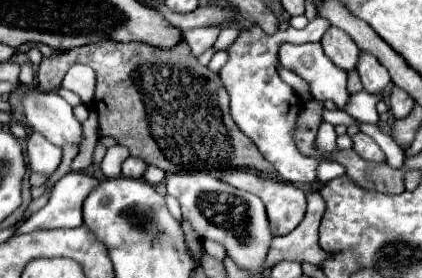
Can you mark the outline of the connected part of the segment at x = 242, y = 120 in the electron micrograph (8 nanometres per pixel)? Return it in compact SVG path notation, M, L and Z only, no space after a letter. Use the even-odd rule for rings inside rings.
M314 19L308 23L308 27L302 30L288 27L286 31L276 31L274 35L264 33L260 27L252 25L244 31L240 31L238 39L228 47L228 61L220 69L220 79L224 81L224 87L230 95L230 113L236 125L244 135L248 135L262 157L276 165L276 171L280 179L288 183L314 183L316 181L316 169L324 159L306 157L298 151L294 143L294 127L300 113L300 97L296 91L284 83L276 71L278 57L276 49L280 43L302 44L319 42L324 35L324 29L328 27L328 21Z

